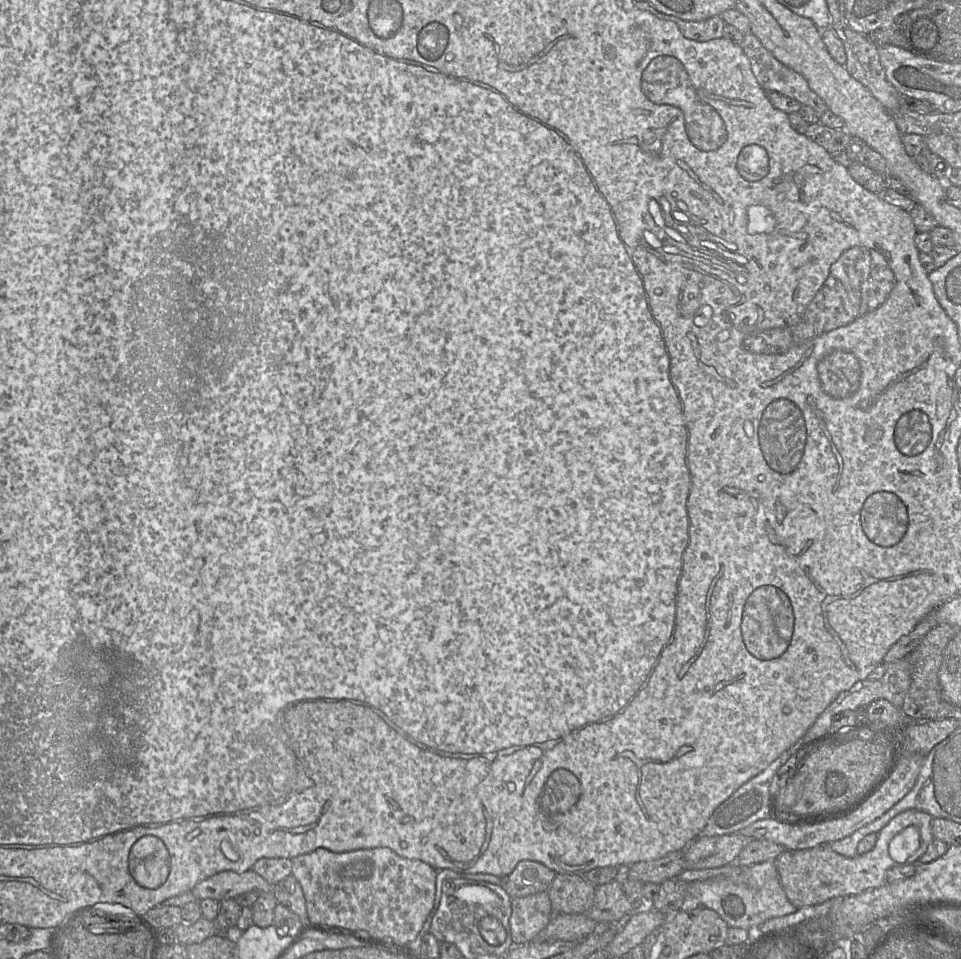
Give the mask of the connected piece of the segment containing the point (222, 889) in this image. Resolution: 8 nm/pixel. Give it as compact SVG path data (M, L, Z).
M253 870L244 872L224 871L201 881L191 890L191 893L196 900L211 898L220 902L226 899L234 899L250 891L271 892L272 887Z

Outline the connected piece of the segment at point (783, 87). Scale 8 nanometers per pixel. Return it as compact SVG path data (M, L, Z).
M752 32L744 35L741 47L750 60L755 77L767 93L773 91L793 98L801 104L812 107L819 117L829 109L823 99L810 88L804 76L777 60Z

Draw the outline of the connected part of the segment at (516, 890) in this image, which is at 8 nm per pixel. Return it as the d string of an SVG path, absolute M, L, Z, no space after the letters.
M522 860L514 870L502 878L501 887L513 899L547 891L557 873L544 864L533 860Z

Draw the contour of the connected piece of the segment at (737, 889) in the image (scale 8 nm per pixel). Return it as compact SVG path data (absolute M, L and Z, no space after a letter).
M775 860L756 863L748 867L747 884L736 884L725 877L689 882L688 903L697 903L714 910L729 927L754 931L766 920L797 911L781 885Z

